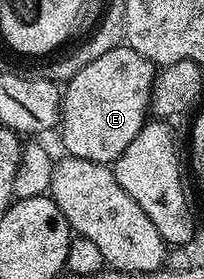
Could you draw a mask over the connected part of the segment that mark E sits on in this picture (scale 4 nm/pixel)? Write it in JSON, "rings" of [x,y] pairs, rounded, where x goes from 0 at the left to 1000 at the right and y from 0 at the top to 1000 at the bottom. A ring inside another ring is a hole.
{"rings":[[[627,165],[525,179],[466,222],[426,222],[309,315],[289,477],[314,541],[490,588],[569,581],[721,437],[755,276],[740,219]]]}

